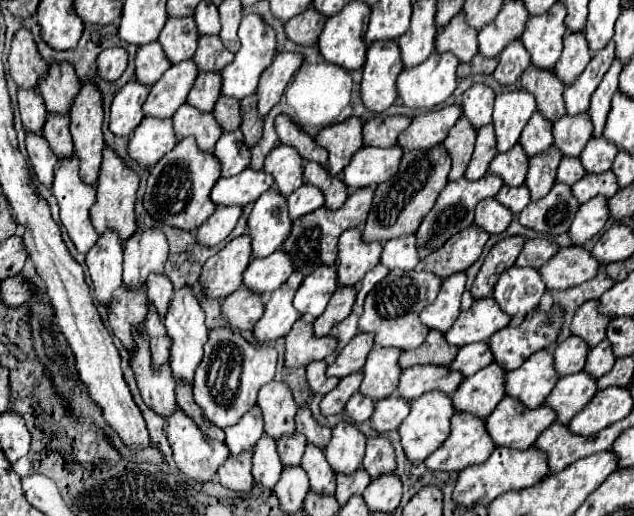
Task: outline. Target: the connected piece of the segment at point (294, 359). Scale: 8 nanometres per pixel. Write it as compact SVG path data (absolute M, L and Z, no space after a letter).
M298 320L286 336L286 366L300 368L308 366L314 360L324 360L334 354L336 346L336 336L316 336L312 330L312 322Z

